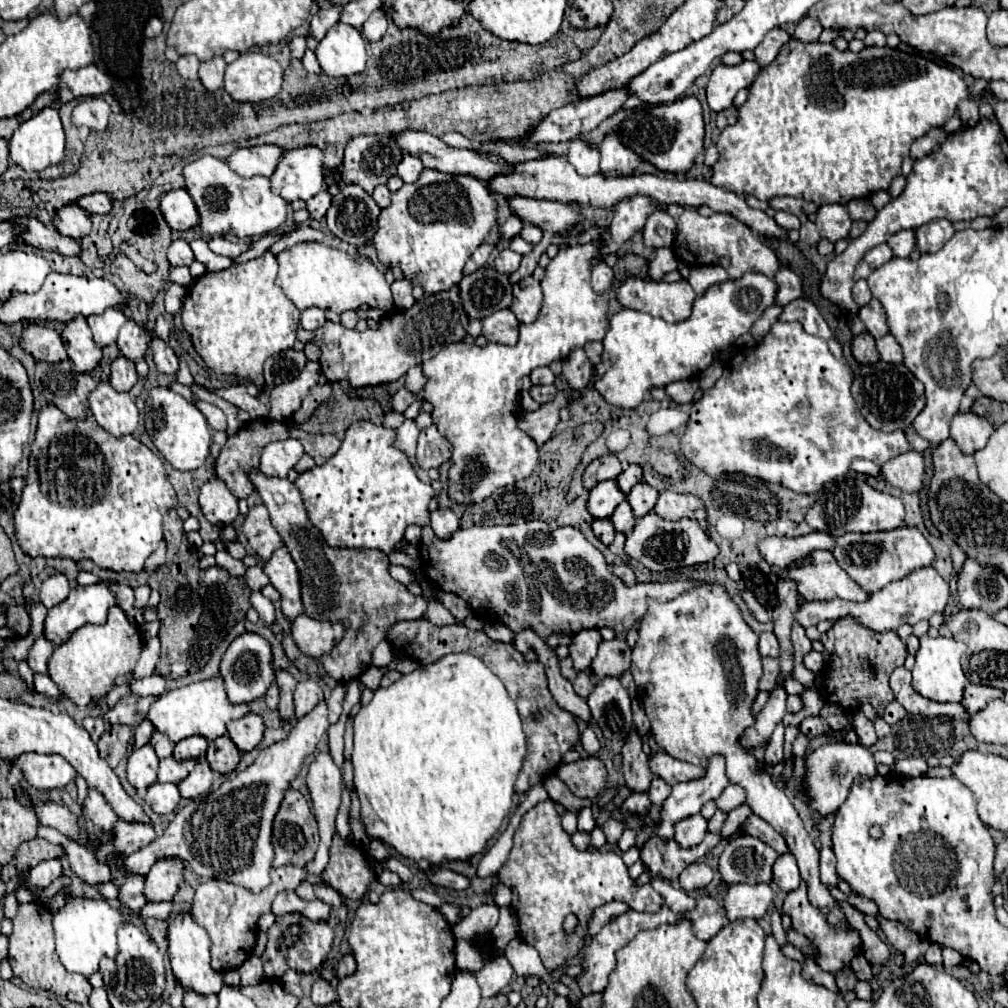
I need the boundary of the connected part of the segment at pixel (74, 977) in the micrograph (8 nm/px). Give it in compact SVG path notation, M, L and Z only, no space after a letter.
M38 902L20 904L18 914L14 916L12 922L14 922L14 932L10 936L8 962L12 964L14 976L18 976L24 984L28 984L32 988L50 990L72 1002L86 1004L88 996L92 992L88 978L84 978L80 974L68 974L68 970L64 970L64 966L60 966L60 960L56 958L54 934L52 934L52 912L44 904L38 904Z

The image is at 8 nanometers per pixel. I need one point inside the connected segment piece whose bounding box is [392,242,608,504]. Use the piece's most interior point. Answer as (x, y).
(474, 389)

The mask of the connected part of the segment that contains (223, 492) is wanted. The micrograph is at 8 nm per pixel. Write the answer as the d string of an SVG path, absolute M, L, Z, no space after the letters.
M220 478L208 480L200 488L200 508L210 524L228 526L238 516L238 498Z

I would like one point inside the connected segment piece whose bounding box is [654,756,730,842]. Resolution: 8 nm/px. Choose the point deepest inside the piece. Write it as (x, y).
(687, 798)

